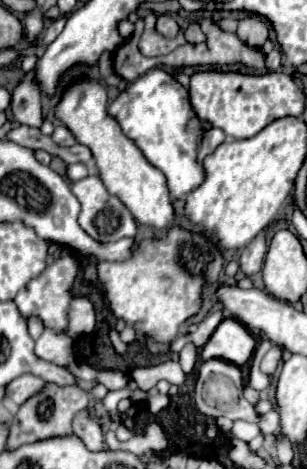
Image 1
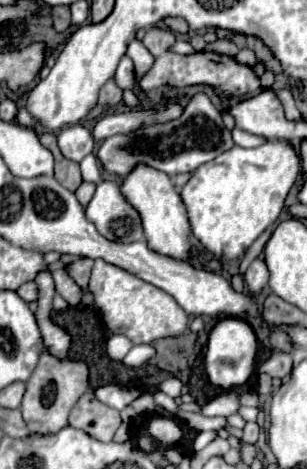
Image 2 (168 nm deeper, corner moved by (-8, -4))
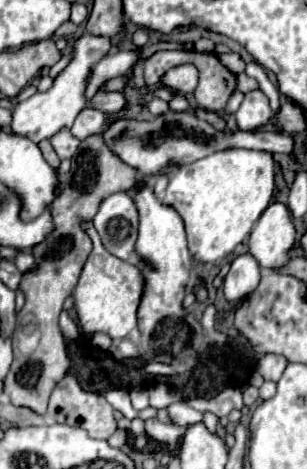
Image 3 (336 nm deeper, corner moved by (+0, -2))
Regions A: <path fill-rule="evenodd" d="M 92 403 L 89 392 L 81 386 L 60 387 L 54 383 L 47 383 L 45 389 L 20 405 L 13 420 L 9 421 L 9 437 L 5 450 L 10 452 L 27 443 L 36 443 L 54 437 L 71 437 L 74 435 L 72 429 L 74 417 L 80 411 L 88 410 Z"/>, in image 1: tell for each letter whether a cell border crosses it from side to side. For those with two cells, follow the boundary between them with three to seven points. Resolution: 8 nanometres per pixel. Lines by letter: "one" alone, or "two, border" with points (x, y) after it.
A: one

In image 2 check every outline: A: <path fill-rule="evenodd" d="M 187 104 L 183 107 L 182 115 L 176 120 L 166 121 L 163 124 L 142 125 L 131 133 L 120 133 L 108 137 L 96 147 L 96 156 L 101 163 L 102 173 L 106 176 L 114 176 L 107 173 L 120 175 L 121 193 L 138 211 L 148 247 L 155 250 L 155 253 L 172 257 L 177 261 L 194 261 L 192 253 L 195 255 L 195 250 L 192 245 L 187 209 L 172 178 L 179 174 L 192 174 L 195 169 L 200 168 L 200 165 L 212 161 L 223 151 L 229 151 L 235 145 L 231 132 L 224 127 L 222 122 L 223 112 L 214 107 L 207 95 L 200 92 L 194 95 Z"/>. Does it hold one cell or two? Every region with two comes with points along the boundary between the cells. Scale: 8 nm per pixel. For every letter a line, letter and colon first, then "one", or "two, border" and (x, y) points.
A: two, border (121, 179), (138, 164), (146, 164), (157, 168), (165, 172), (171, 179)

